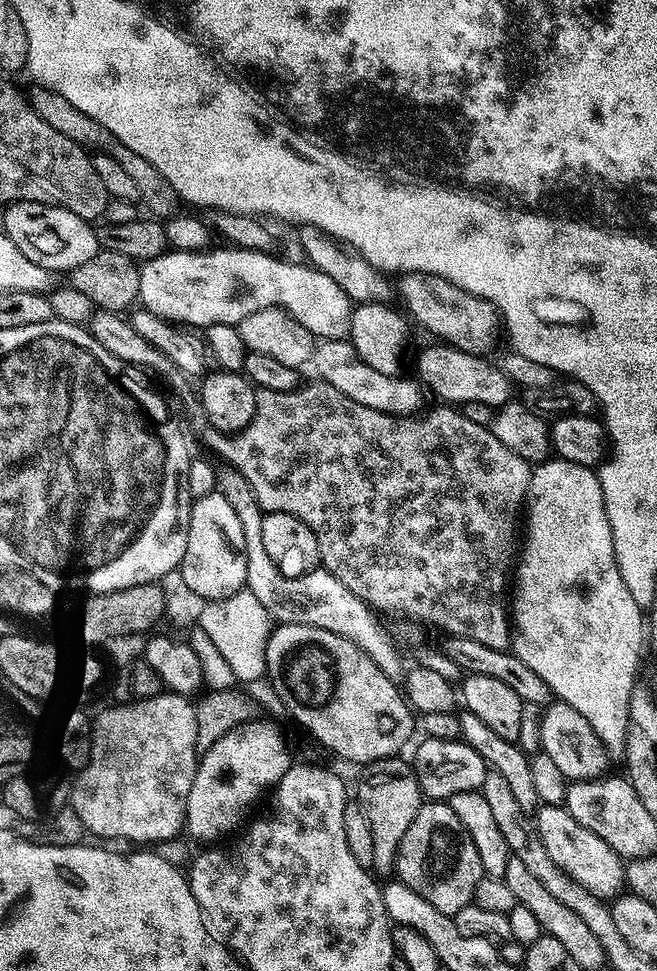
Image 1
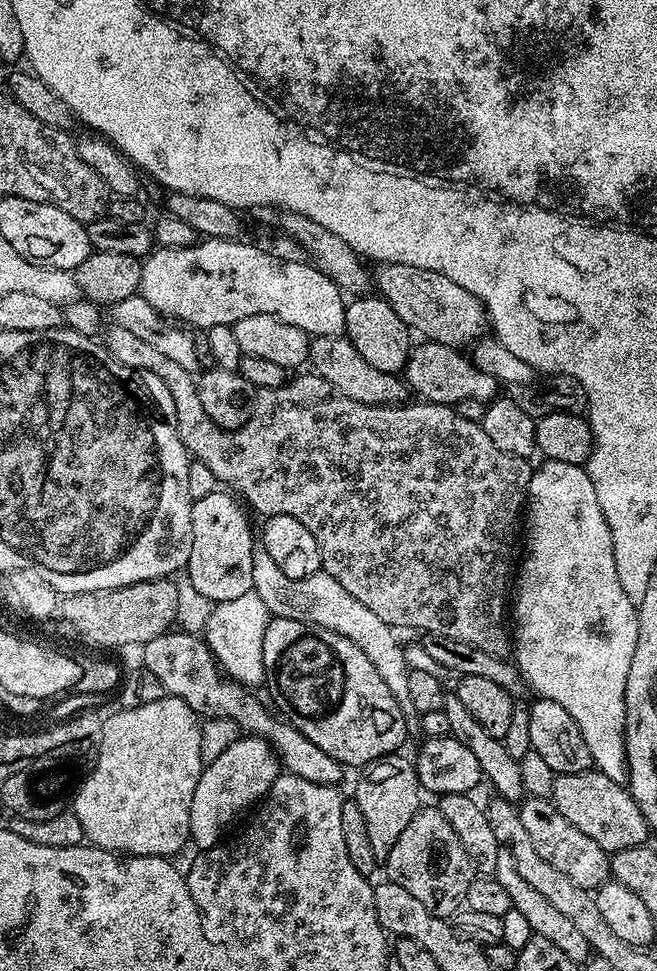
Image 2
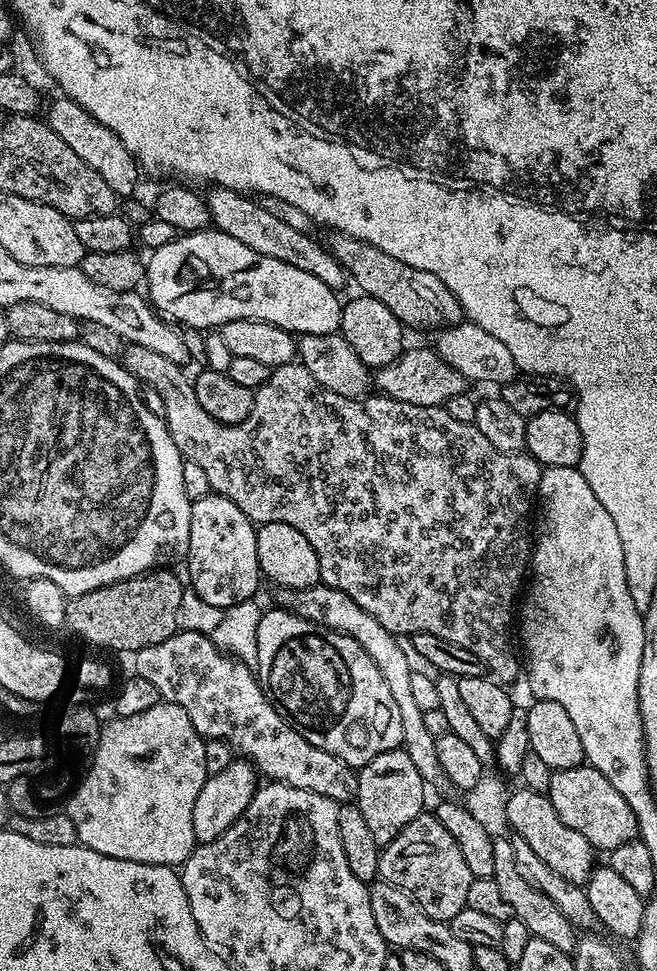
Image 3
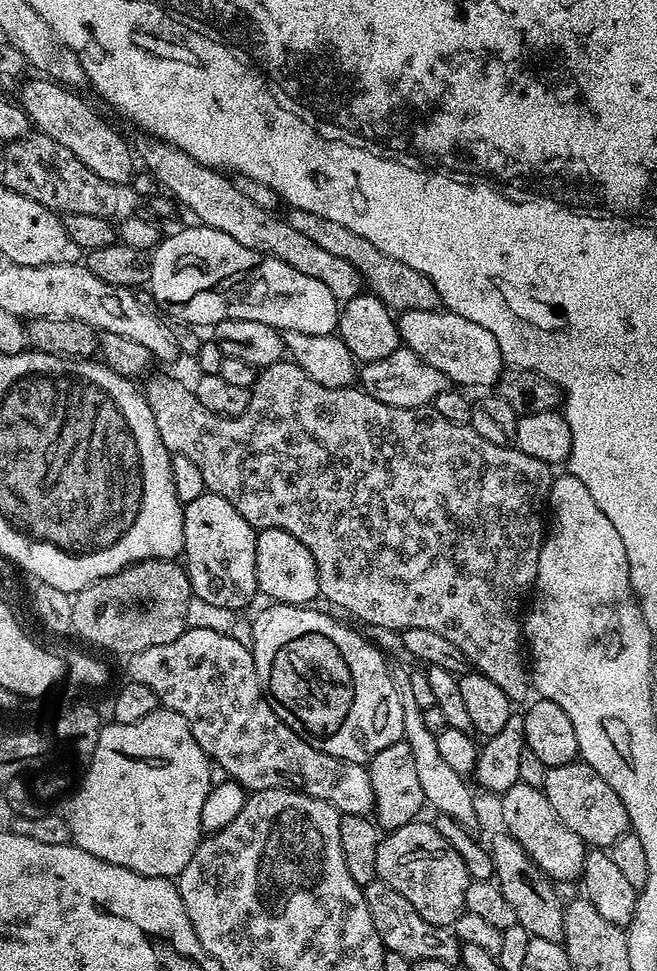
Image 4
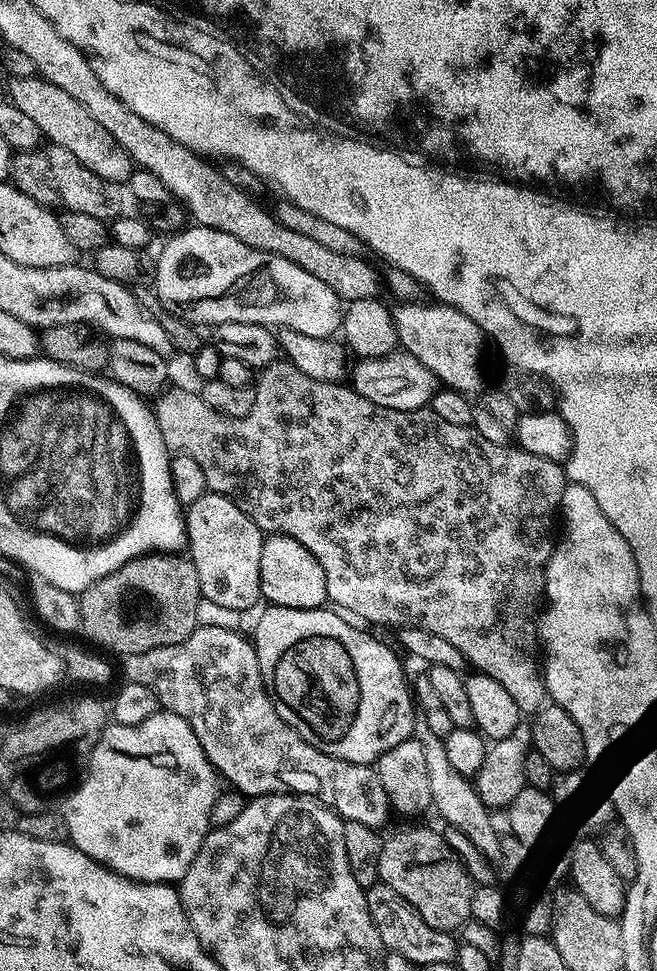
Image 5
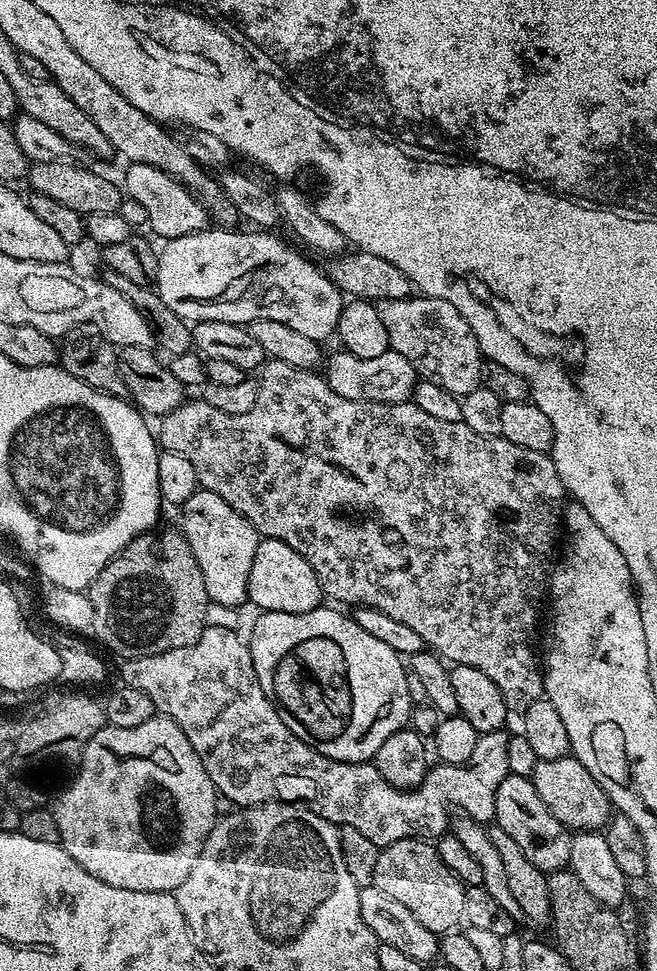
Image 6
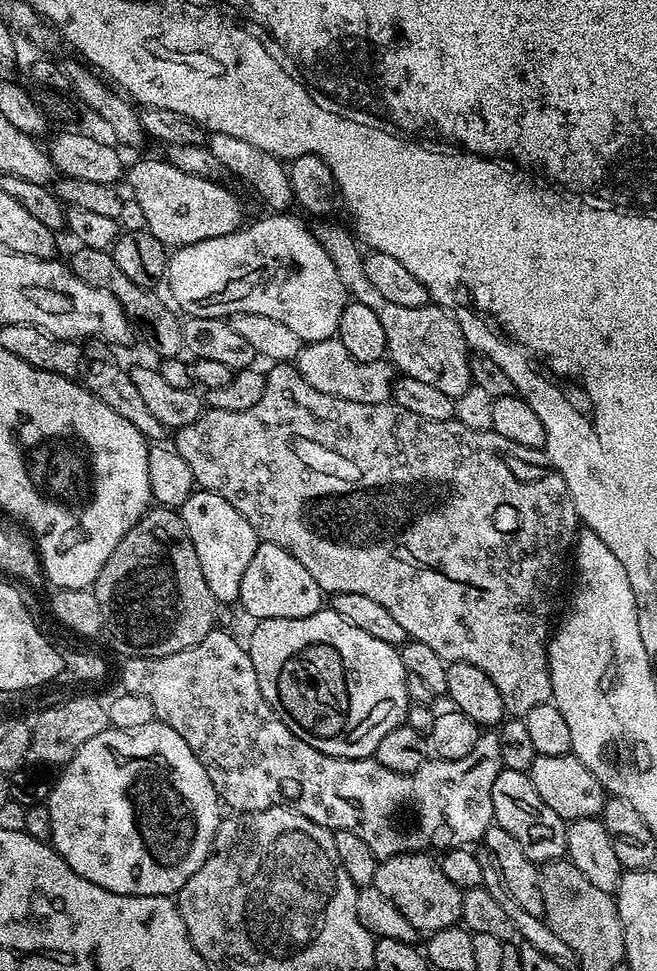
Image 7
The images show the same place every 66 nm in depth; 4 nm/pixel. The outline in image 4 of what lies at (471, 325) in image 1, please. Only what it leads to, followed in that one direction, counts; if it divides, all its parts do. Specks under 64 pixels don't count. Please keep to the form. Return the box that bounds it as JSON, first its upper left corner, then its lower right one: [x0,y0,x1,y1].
[286,207,441,312]

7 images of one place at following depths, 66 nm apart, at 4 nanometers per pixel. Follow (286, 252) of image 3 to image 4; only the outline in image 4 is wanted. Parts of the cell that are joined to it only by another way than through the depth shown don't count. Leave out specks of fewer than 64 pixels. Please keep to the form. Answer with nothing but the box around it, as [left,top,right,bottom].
[134,138,365,302]

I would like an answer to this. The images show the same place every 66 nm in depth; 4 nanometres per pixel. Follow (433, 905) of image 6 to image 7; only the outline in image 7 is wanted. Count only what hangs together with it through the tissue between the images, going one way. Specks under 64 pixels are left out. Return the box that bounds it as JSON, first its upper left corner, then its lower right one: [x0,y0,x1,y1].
[374,852,464,934]

